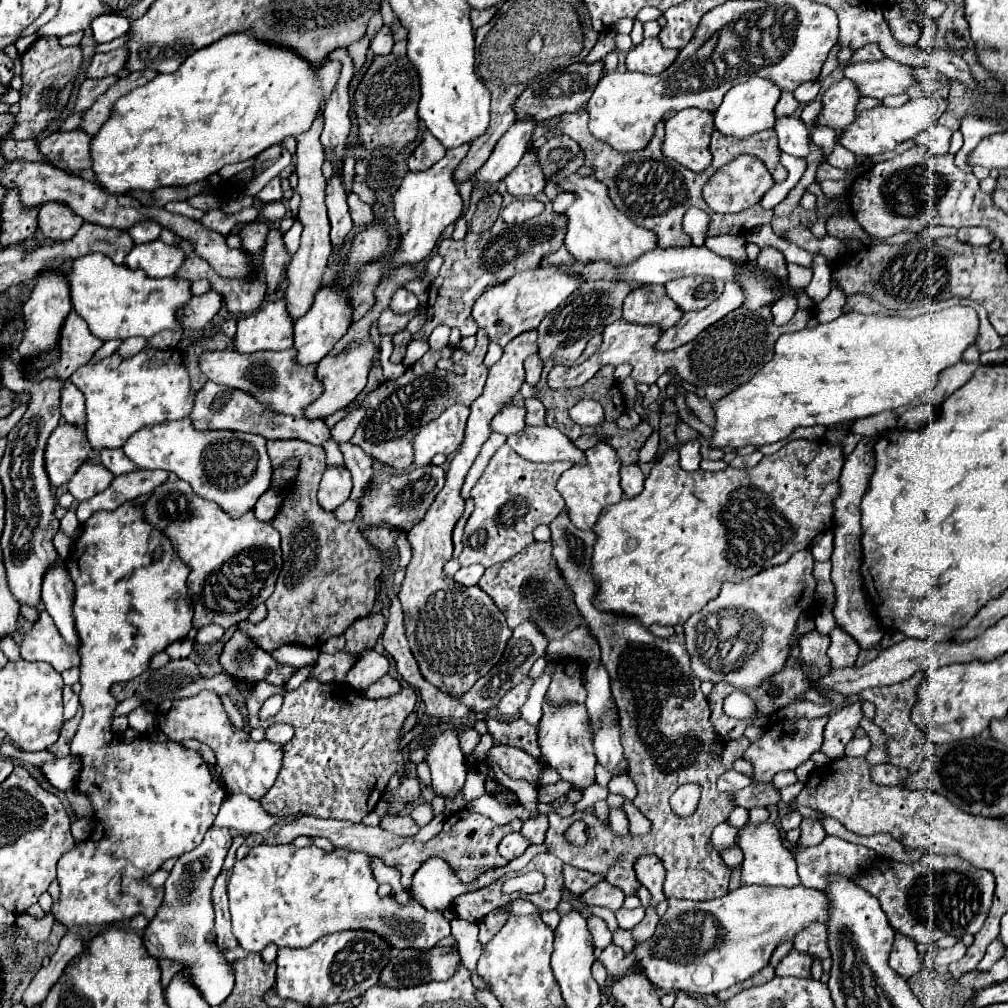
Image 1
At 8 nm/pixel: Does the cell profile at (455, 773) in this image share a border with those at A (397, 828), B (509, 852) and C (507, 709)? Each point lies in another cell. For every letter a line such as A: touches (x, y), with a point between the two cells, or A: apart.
A: apart
B: apart
C: apart

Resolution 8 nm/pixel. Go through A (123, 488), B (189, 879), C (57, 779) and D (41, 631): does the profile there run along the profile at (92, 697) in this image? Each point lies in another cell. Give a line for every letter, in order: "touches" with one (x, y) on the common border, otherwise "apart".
A: touches (107, 509)
B: touches (198, 845)
C: touches (81, 766)
D: touches (80, 658)

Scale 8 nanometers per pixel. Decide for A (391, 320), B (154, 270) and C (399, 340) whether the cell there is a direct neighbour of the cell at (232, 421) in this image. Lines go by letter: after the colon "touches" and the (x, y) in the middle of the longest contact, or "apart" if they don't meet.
A: apart
B: apart
C: apart

